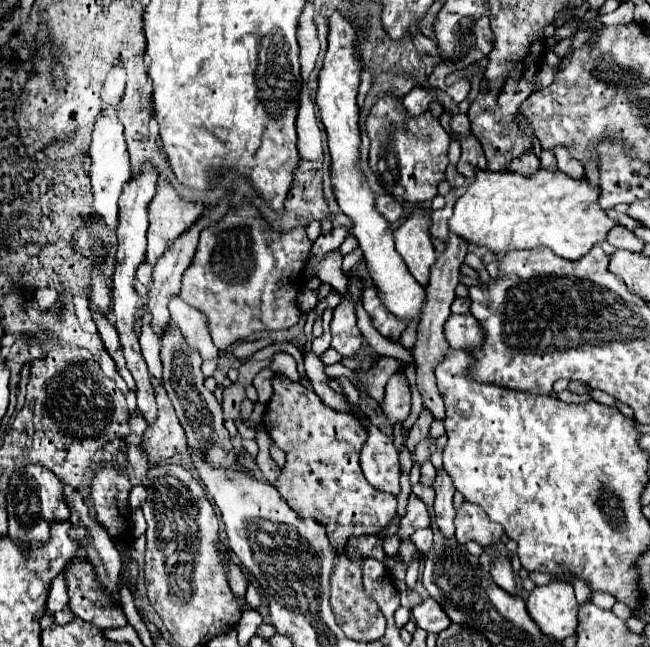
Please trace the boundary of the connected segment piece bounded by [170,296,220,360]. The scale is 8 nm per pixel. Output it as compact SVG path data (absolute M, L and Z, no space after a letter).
M174 296L170 300L170 314L172 314L172 322L182 330L186 344L192 350L196 350L202 356L202 360L218 358L220 352L210 338L210 332L206 328L206 318L202 312L190 308L178 296Z

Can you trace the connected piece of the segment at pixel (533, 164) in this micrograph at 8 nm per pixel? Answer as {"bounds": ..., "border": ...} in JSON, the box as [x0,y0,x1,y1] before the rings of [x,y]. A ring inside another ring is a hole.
{"bounds":[510,152,540,176],"border":[[[530,152],[528,156],[522,156],[520,160],[514,160],[514,162],[510,164],[510,170],[512,170],[512,172],[520,172],[520,174],[524,174],[524,176],[536,174],[538,168],[540,168],[540,160],[536,158],[534,152]]]}

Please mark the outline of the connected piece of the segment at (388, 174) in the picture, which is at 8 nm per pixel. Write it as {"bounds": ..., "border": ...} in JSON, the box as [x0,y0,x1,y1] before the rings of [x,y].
{"bounds":[366,96,450,204],"border":[[[384,96],[374,104],[370,116],[366,118],[366,130],[370,138],[370,168],[378,184],[390,196],[402,202],[418,204],[418,202],[432,200],[438,194],[438,184],[444,180],[444,170],[448,166],[448,144],[450,144],[450,136],[442,128],[438,118],[432,118],[430,112],[424,112],[420,116],[408,116],[406,110],[400,106],[398,98]]]}

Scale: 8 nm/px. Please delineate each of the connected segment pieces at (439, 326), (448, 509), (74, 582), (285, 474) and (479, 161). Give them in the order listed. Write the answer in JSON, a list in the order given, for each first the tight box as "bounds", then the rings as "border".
[{"bounds":[414,234,468,418],"border":[[[450,234],[450,240],[446,244],[446,252],[438,256],[436,260],[436,268],[432,268],[432,278],[430,284],[426,288],[428,292],[428,304],[424,306],[424,320],[420,320],[420,336],[418,342],[414,346],[414,358],[416,358],[416,386],[422,394],[424,406],[434,414],[434,418],[444,418],[444,402],[442,396],[436,388],[436,378],[432,374],[432,368],[440,362],[440,356],[444,356],[444,348],[448,346],[446,336],[444,336],[444,322],[450,316],[450,306],[454,302],[454,290],[460,282],[460,266],[464,262],[464,256],[468,252],[468,244],[464,244],[464,240],[460,240],[458,236]]]},{"bounds":[434,470,456,538],"border":[[[438,470],[438,476],[434,482],[435,500],[434,510],[436,526],[444,538],[452,538],[456,528],[454,528],[454,504],[452,504],[452,494],[454,494],[454,484],[452,479],[444,470]]]},{"bounds":[66,562,128,628],"border":[[[88,562],[70,564],[70,568],[66,570],[66,584],[68,584],[68,596],[70,596],[68,606],[82,620],[88,620],[92,624],[100,624],[100,628],[118,628],[118,626],[126,626],[128,624],[128,618],[124,614],[122,606],[118,608],[116,604],[112,604],[110,594],[98,584],[92,564],[88,564]]]},{"bounds":[264,374,397,552],"border":[[[276,374],[272,380],[274,394],[264,412],[264,428],[272,442],[286,452],[286,466],[278,478],[278,490],[300,518],[314,518],[324,524],[328,538],[340,552],[350,536],[376,534],[388,526],[397,510],[394,494],[378,492],[360,472],[358,454],[366,432],[354,416],[332,412],[322,400],[302,384]]]},{"bounds":[456,134,486,182],"border":[[[472,134],[464,136],[464,140],[462,140],[462,156],[460,156],[456,168],[466,178],[466,182],[472,180],[476,168],[486,168],[486,160],[484,160],[484,152],[480,148],[480,142]]]}]

